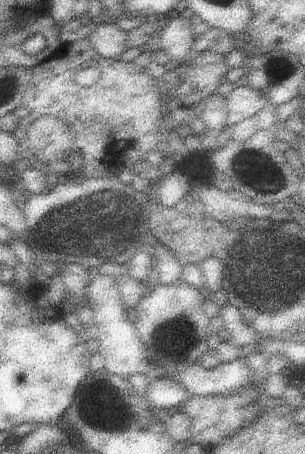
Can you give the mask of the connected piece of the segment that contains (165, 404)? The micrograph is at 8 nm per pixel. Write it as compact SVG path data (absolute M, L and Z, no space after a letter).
M168 377L149 380L145 396L151 407L162 409L164 412L171 408L181 409L183 404L191 398L177 378L173 380Z

